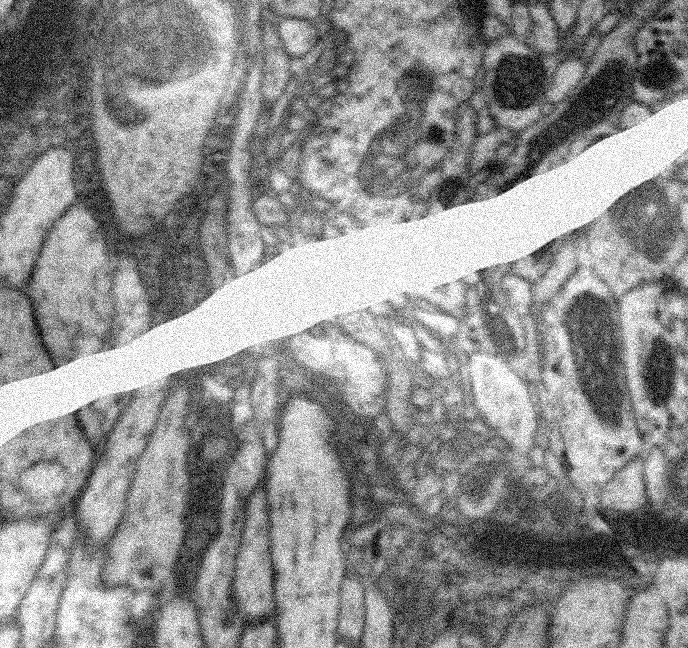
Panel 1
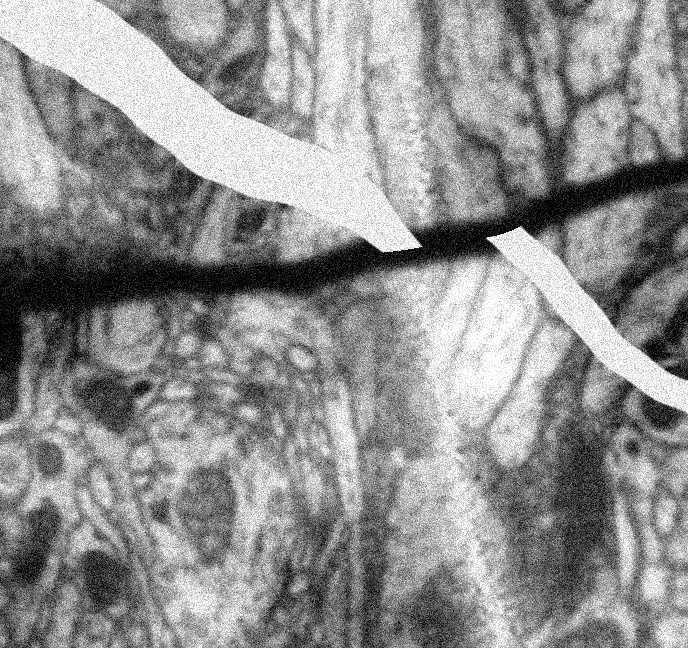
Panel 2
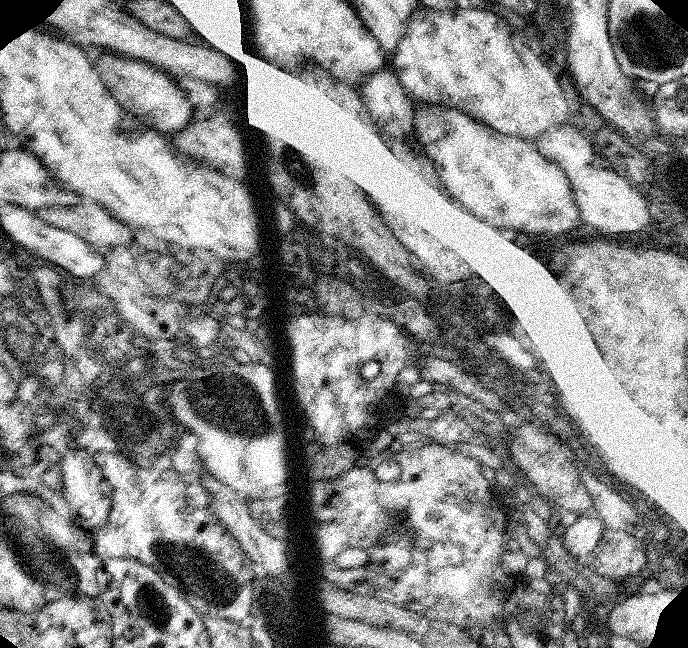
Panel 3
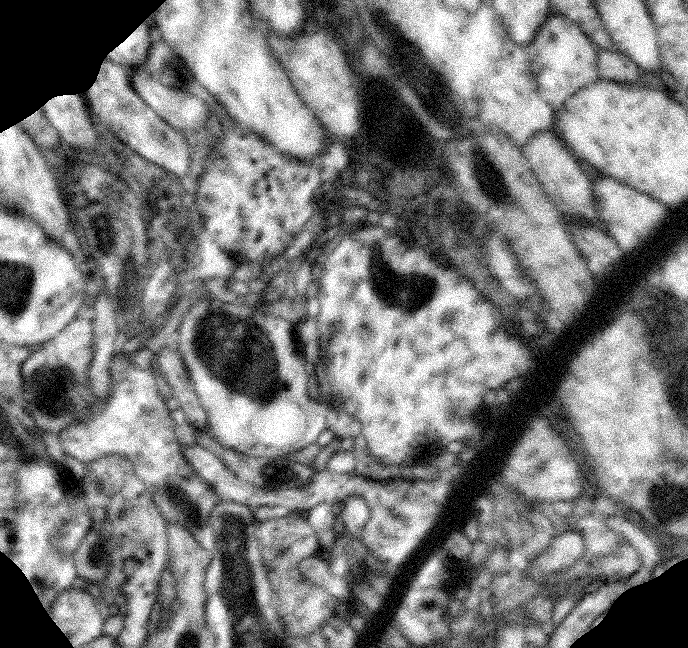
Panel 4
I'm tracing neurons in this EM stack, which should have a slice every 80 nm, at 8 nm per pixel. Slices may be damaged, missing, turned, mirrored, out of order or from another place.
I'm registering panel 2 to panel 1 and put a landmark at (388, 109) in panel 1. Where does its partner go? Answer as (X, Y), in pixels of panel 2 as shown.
(228, 586)

